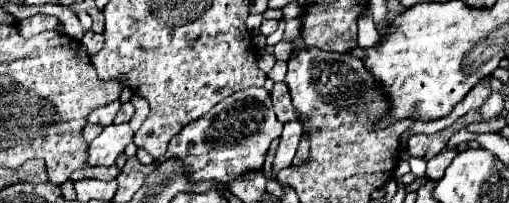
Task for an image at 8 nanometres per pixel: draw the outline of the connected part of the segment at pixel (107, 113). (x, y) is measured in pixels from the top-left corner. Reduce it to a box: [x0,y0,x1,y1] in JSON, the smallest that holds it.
[88,102,120,126]

